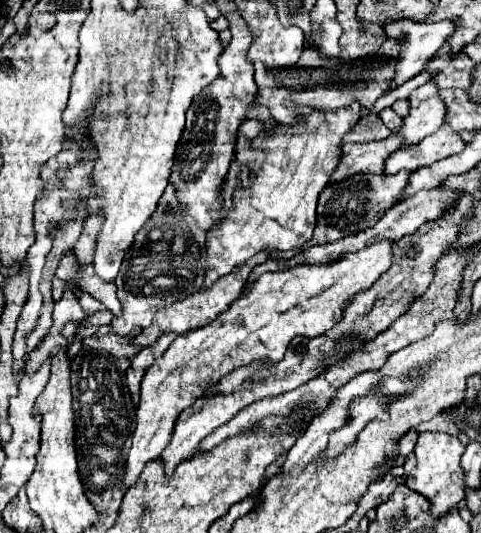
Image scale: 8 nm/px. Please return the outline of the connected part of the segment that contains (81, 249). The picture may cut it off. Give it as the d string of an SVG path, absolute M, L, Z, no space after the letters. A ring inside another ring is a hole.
M101 212L89 214L89 218L85 220L85 226L83 226L83 232L81 232L79 240L73 244L73 254L75 254L79 266L87 266L87 264L93 262L97 234L99 234L101 226L103 226L103 214Z

